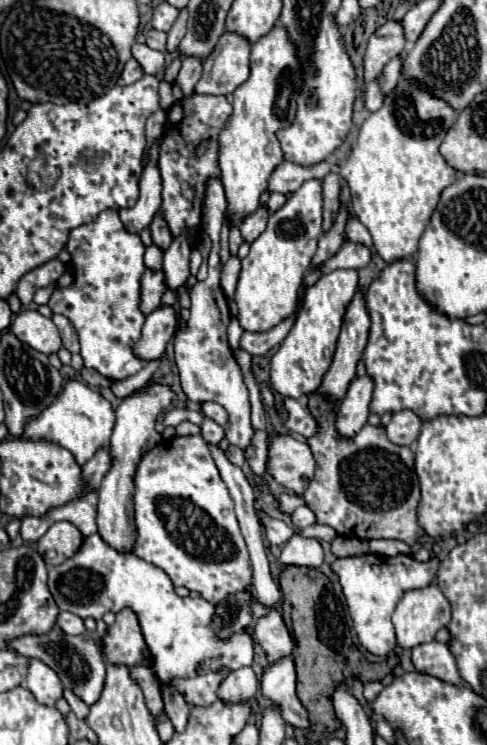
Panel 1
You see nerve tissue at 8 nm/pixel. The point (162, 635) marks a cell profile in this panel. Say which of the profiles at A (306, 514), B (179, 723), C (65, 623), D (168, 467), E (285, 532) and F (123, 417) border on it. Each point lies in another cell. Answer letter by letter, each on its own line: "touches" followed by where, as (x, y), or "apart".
A: apart
B: touches (162, 696)
C: touches (72, 612)
D: touches (155, 566)
E: apart
F: touches (111, 545)

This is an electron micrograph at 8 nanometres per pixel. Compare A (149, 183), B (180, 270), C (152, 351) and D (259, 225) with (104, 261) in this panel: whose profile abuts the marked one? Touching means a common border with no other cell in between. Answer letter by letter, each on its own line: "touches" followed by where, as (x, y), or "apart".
A: touches (125, 227)
B: apart
C: touches (137, 341)
D: apart

